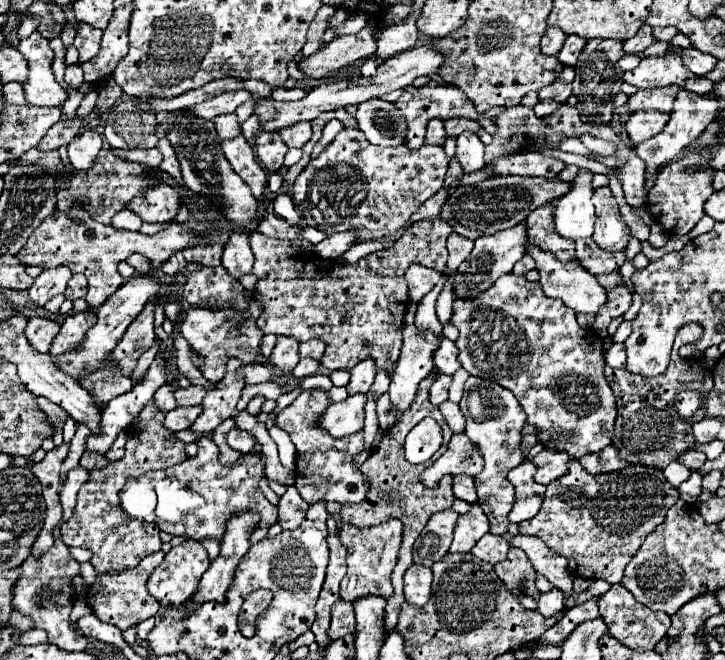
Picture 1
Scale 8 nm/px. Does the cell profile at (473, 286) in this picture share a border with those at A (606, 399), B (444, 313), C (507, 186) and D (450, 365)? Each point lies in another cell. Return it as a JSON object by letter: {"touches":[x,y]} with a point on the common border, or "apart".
{"A":{"touches":[484,290]},"B":{"touches":[451,287]},"C":{"touches":[498,231]},"D":"apart"}

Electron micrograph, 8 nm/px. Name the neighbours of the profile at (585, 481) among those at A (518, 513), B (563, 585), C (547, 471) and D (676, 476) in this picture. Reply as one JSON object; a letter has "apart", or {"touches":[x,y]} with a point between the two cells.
{"A":{"touches":[538,509]},"B":{"touches":[551,549]},"C":{"touches":[562,473]},"D":{"touches":[667,480]}}

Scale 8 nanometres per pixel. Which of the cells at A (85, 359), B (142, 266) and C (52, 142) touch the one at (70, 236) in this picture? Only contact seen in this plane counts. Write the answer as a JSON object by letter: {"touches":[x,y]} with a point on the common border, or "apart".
{"A":{"touches":[111,294]},"B":{"touches":[140,254]},"C":"apart"}

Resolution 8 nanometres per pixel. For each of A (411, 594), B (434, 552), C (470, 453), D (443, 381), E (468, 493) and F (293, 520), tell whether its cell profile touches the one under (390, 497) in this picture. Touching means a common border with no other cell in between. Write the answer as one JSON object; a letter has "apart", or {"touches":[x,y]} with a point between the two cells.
{"A":{"touches":[403,581]},"B":{"touches":[422,530]},"C":{"touches":[433,462]},"D":{"touches":[428,394]},"E":{"touches":[451,488]},"F":"apart"}

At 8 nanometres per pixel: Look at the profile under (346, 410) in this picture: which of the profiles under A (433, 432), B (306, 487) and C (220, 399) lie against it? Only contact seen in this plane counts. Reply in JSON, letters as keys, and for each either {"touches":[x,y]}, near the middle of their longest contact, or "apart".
{"A":"apart","B":{"touches":[328,431]},"C":"apart"}

